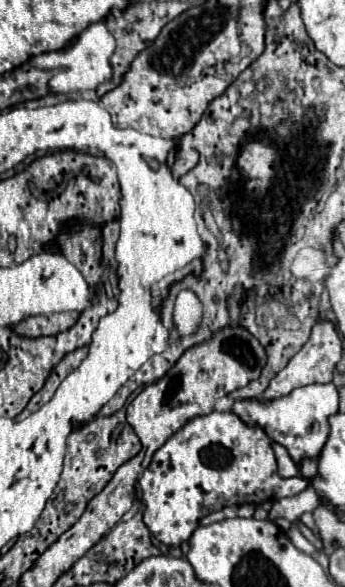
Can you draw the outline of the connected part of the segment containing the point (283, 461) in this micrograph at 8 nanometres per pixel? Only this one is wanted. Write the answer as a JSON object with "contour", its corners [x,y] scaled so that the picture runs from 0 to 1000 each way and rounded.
{"contour":[[[786,755],[786,761],[797,768],[797,782],[803,782],[803,792],[809,792],[809,809],[814,813],[855,813],[867,806],[867,799],[849,789],[849,782],[838,779],[838,772],[826,768],[826,761],[814,761],[809,755]]]}

